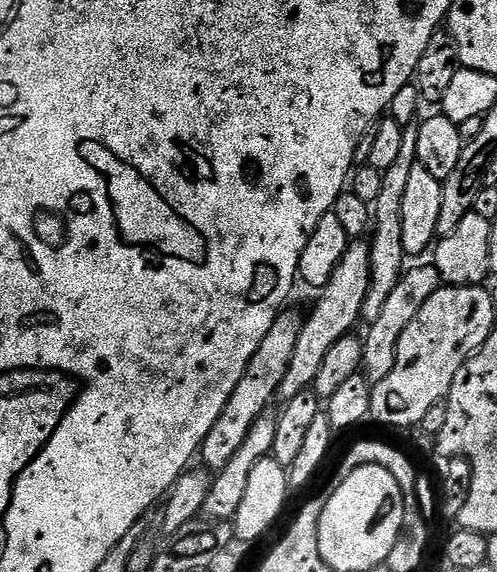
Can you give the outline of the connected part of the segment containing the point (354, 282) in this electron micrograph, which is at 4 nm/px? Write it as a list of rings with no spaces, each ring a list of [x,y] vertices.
[[[364,240],[351,241],[335,273],[321,289],[320,298],[311,316],[307,315],[302,321],[300,338],[296,338],[296,346],[292,350],[292,362],[288,362],[288,374],[284,374],[284,382],[278,391],[278,396],[283,401],[296,398],[296,394],[307,391],[313,385],[316,374],[320,374],[320,366],[324,363],[328,350],[332,350],[332,346],[336,346],[340,338],[351,335],[355,331],[354,323],[359,323],[361,319],[364,298],[367,297],[370,282],[369,243]]]

